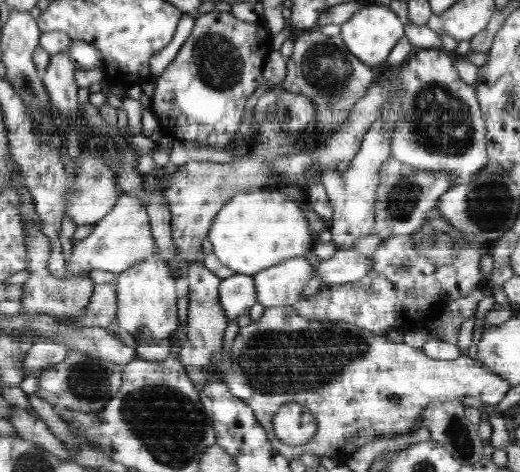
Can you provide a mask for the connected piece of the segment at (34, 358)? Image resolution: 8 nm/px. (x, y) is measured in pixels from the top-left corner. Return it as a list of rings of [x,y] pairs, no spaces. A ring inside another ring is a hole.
[[[35,340],[24,358],[24,376],[37,376],[53,364],[61,362],[69,352],[66,346],[52,340]]]

